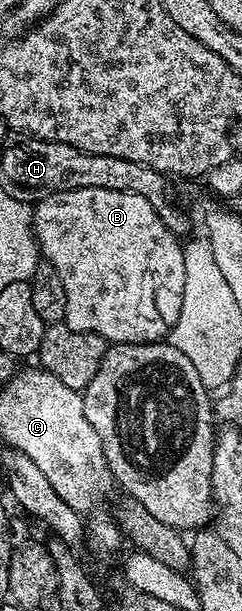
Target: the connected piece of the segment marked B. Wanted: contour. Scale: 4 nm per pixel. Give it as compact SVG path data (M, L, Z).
M73 189L53 193L33 207L35 242L42 258L57 269L65 285L67 326L97 333L108 344L157 343L168 338L181 313L185 293L184 244L163 224L145 197L113 189Z

